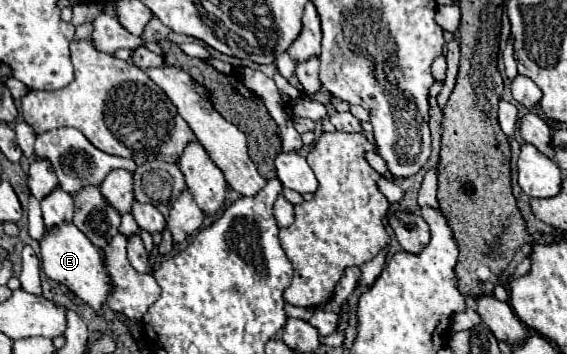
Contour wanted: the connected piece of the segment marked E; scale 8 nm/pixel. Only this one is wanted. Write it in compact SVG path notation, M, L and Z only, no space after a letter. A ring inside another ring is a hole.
M63 222L47 230L39 240L39 246L41 246L41 264L47 278L65 284L75 296L79 296L93 310L99 310L105 304L107 296L111 294L111 284L109 274L101 262L99 248L93 246L91 240L73 222Z

